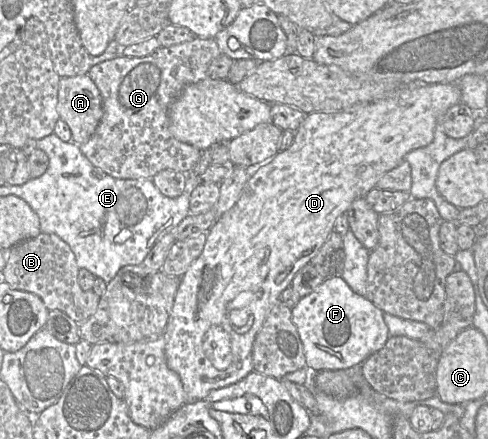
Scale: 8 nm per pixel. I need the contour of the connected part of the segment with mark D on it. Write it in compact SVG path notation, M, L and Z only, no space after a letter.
M437 83L418 85L414 89L399 92L398 95L369 104L358 104L342 111L331 113L316 112L305 116L302 124L295 132L292 145L282 152L279 151L268 164L260 167L248 179L236 204L219 217L207 232L206 243L201 255L180 278L180 285L175 295L163 337L165 339L167 366L180 377L184 391L188 397L188 402L203 400L212 390L237 383L253 371L252 348L256 334L262 327L270 309L277 301L280 301L281 293L287 287L291 286L292 280L297 272L312 260L334 231L334 224L337 217L346 213L355 200L365 198L371 189L376 188L379 179L386 172L397 167L404 160L407 153L429 145L434 139L436 125L442 122L443 115L449 108L460 102L461 90L457 83Z

